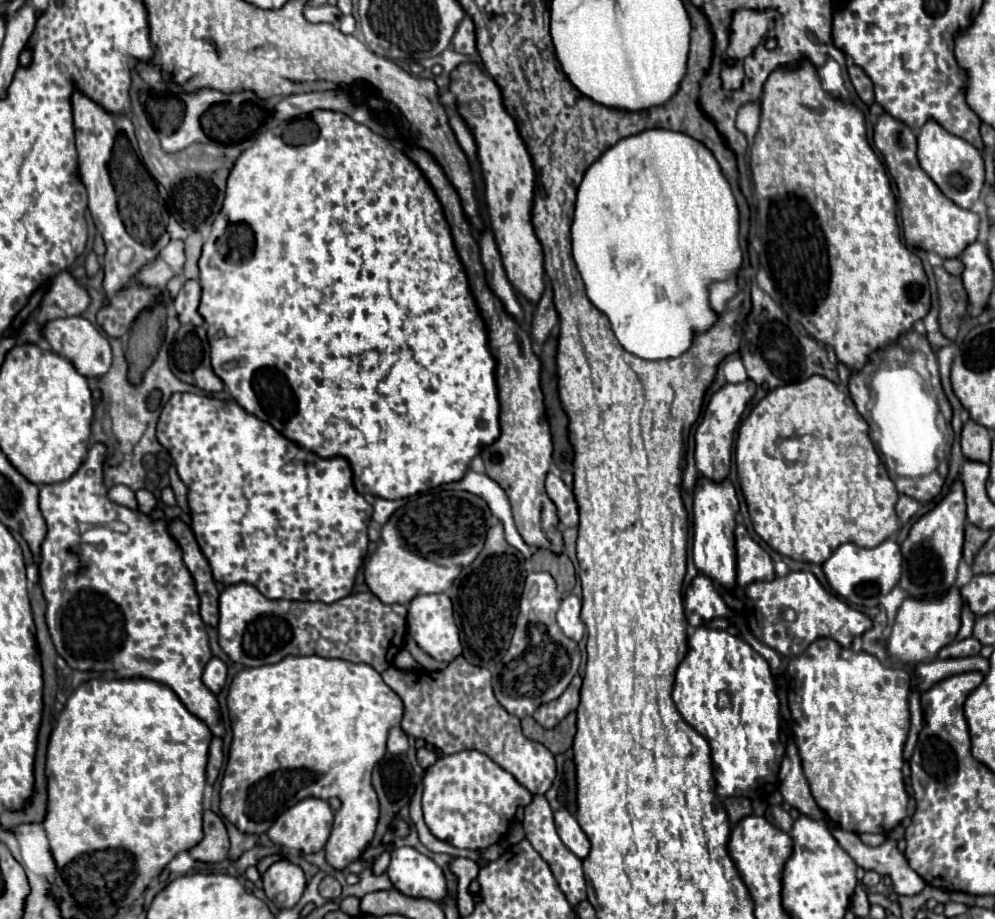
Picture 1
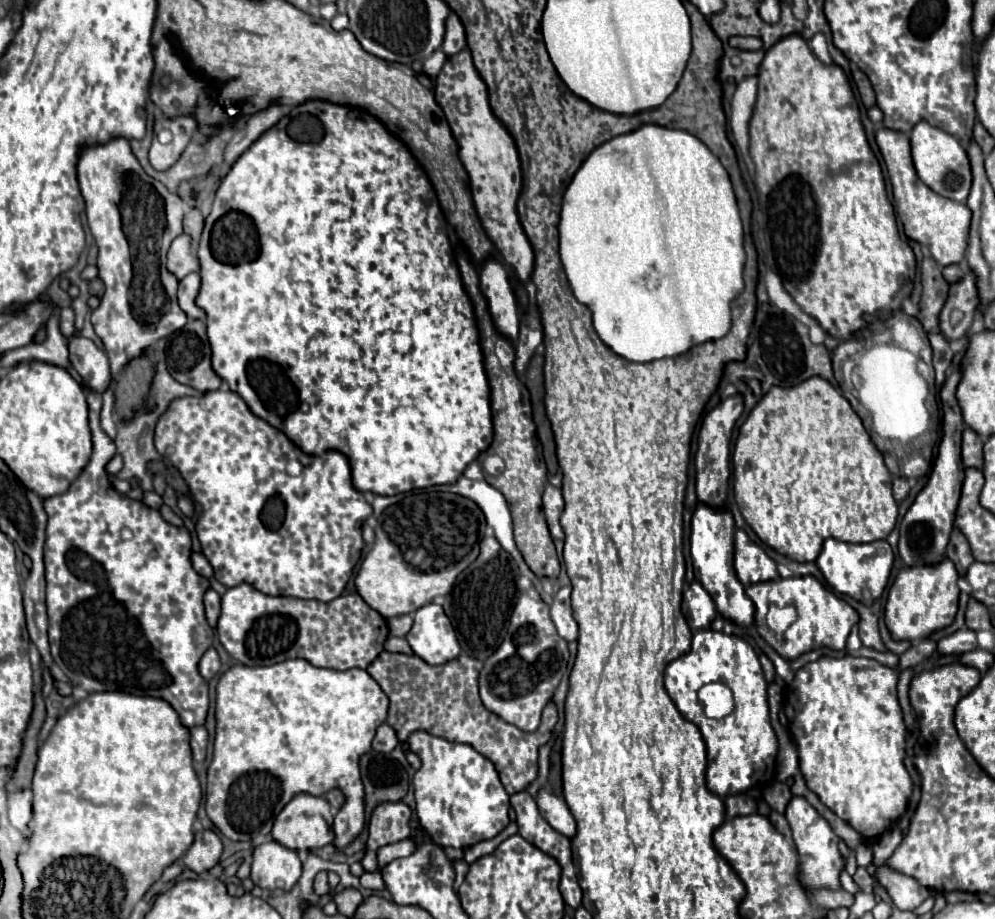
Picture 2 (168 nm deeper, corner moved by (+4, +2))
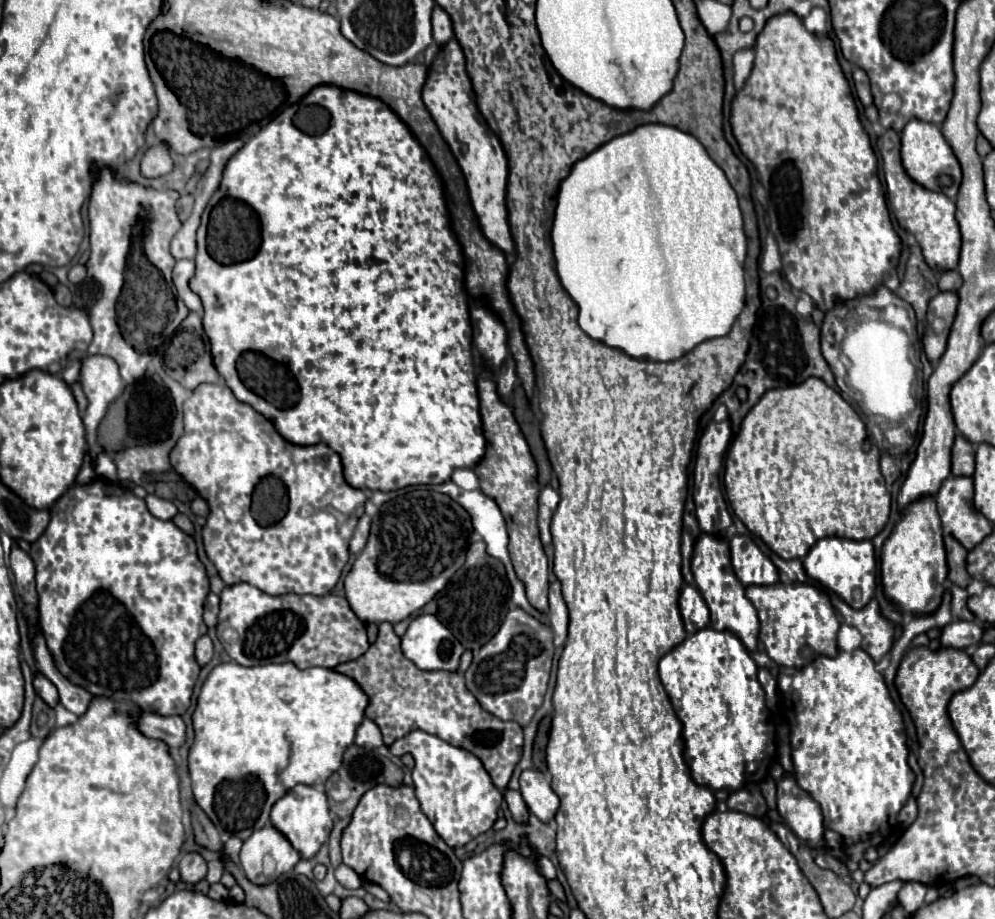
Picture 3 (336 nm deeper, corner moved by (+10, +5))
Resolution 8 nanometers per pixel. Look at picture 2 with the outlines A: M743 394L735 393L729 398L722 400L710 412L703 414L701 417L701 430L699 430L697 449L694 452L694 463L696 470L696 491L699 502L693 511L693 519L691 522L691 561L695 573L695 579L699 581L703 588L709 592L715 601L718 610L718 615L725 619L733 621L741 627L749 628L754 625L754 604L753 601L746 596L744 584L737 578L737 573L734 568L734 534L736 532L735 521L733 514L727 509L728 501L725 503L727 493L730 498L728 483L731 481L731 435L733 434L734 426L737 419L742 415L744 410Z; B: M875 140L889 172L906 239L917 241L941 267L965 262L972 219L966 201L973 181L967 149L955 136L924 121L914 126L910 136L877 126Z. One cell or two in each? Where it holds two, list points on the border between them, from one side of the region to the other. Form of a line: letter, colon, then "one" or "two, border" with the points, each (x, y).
A: two, border (699, 501), (704, 501), (714, 507), (726, 506)
B: two, border (909, 136), (912, 165), (918, 177), (935, 192), (955, 201), (965, 203)

